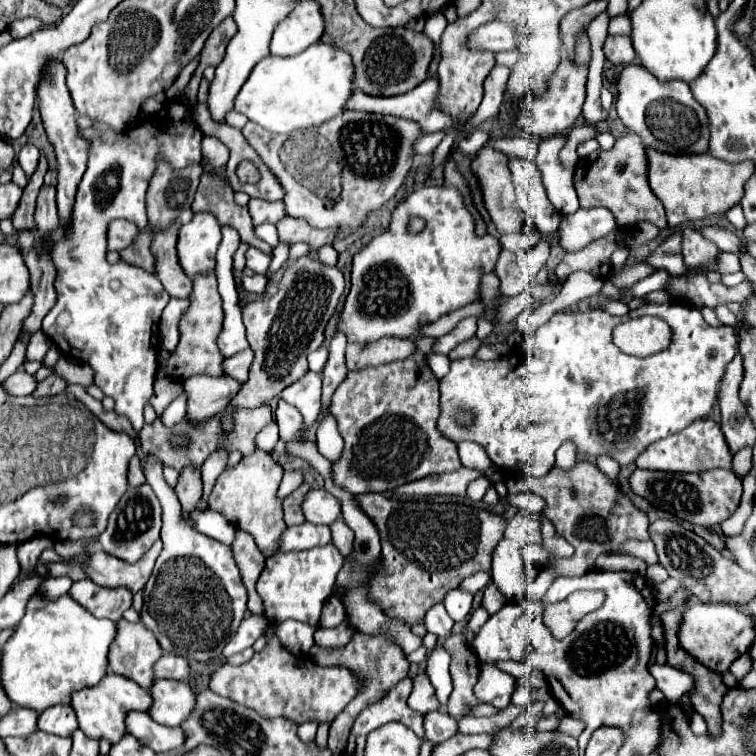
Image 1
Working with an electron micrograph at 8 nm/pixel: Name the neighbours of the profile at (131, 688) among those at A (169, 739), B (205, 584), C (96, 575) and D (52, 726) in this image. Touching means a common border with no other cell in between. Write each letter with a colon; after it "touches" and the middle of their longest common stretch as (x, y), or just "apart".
A: touches (125, 717)
B: apart
C: apart
D: touches (74, 713)

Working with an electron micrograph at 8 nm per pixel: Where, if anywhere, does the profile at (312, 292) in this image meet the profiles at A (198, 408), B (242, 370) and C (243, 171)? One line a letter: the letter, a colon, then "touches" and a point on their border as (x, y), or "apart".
A: touches (233, 397)
B: touches (250, 364)
C: apart

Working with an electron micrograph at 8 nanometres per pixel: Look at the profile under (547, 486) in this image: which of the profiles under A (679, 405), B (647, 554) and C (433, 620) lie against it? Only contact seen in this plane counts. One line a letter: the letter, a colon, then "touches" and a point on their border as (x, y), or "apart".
A: touches (545, 473)
B: touches (632, 540)
C: apart

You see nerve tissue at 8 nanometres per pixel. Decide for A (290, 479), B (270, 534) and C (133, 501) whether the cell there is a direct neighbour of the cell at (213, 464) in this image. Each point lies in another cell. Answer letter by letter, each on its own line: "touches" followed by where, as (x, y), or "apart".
A: apart
B: touches (212, 489)
C: apart

